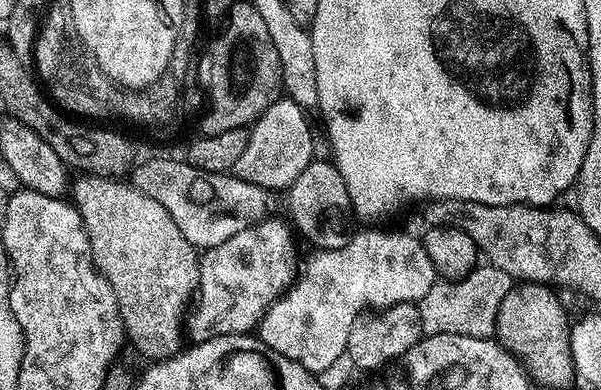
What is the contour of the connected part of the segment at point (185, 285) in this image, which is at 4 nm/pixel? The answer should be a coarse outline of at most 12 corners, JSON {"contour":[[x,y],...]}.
{"contour":[[132,182],[71,183],[146,360],[178,354],[198,248]]}

